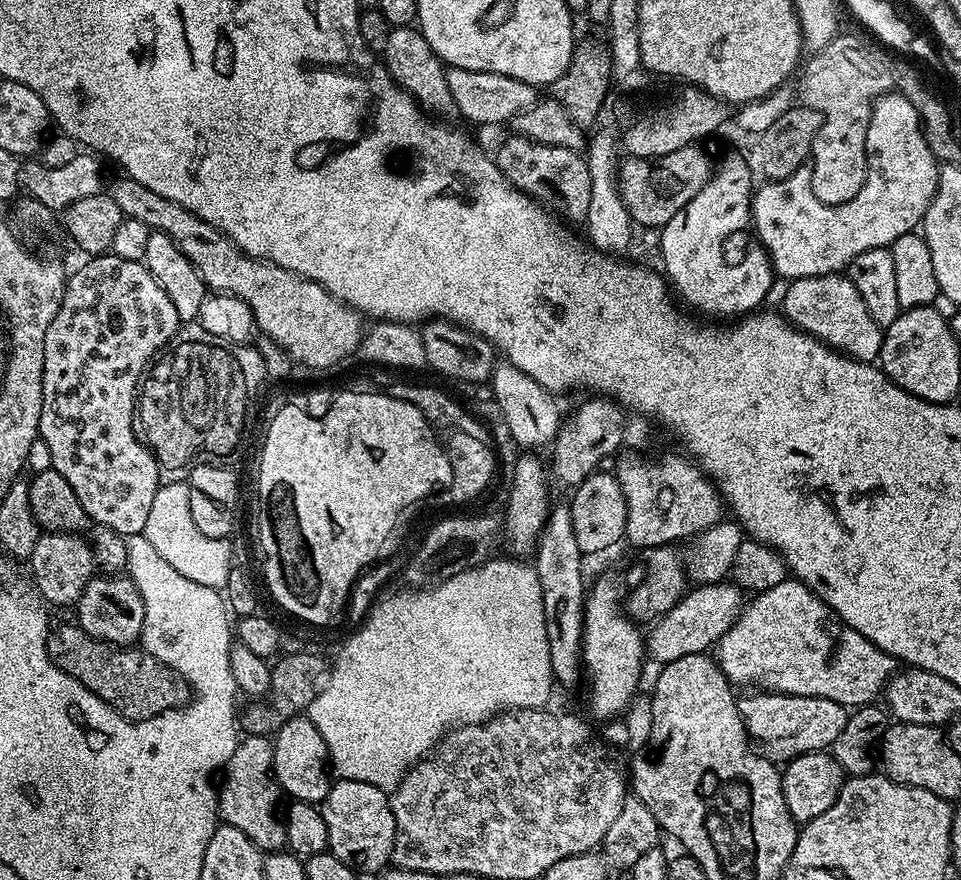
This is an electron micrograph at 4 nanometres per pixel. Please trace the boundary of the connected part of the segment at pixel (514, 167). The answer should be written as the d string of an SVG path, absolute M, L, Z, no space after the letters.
M519 134L511 135L501 142L500 149L494 152L494 159L512 187L525 192L541 205L551 206L565 221L583 221L590 207L591 194L587 159L569 148L534 142Z

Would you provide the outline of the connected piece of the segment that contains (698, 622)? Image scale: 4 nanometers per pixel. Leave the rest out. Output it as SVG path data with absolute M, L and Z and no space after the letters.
M731 582L702 584L685 591L674 610L670 610L647 629L647 659L657 660L657 665L663 666L678 658L686 658L686 654L707 653L740 617L740 596L742 597L741 589Z

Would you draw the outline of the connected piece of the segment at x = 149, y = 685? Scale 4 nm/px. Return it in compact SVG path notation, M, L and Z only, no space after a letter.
M75 622L56 624L49 631L48 656L54 666L70 674L76 683L86 686L129 722L149 720L171 708L183 708L190 699L187 680L170 670L168 663L158 662L155 654L140 646L117 646L90 638Z

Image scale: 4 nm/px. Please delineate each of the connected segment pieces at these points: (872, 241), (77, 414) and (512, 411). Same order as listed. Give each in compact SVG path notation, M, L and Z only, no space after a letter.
M889 91L872 105L866 130L866 154L868 173L862 190L858 190L858 194L845 204L818 202L818 198L814 198L812 177L808 174L801 175L795 182L764 182L761 188L759 185L755 189L752 197L752 223L760 243L772 259L772 271L777 277L785 276L785 281L791 282L798 278L825 276L831 272L843 273L848 263L858 258L858 254L889 247L898 238L902 238L902 234L916 232L921 227L926 210L936 193L941 165L926 142L920 116L899 91Z
M105 254L91 257L87 262L89 264L82 265L73 276L71 273L67 277L62 306L58 306L58 314L54 314L54 322L50 322L50 330L46 330L39 439L44 440L46 446L50 446L52 467L58 474L62 474L62 478L66 478L66 482L70 482L70 490L74 490L74 494L78 494L78 502L82 502L82 510L86 510L89 521L93 525L114 530L119 536L125 538L139 536L146 526L146 517L150 515L150 505L154 503L154 494L161 486L162 469L157 464L156 457L138 439L138 428L134 423L134 417L138 412L138 389L141 387L146 369L153 363L157 353L171 340L176 329L181 327L182 322L178 318L178 312L174 310L174 302L170 302L170 298L166 298L166 290L162 290L162 286L158 286L158 282L150 274L150 270L141 261Z
M507 362L497 363L492 369L490 387L492 396L504 415L504 424L508 427L509 434L524 447L524 450L536 450L532 448L540 448L543 444L544 447L551 445L562 423L560 408L552 401L555 400L553 393Z

